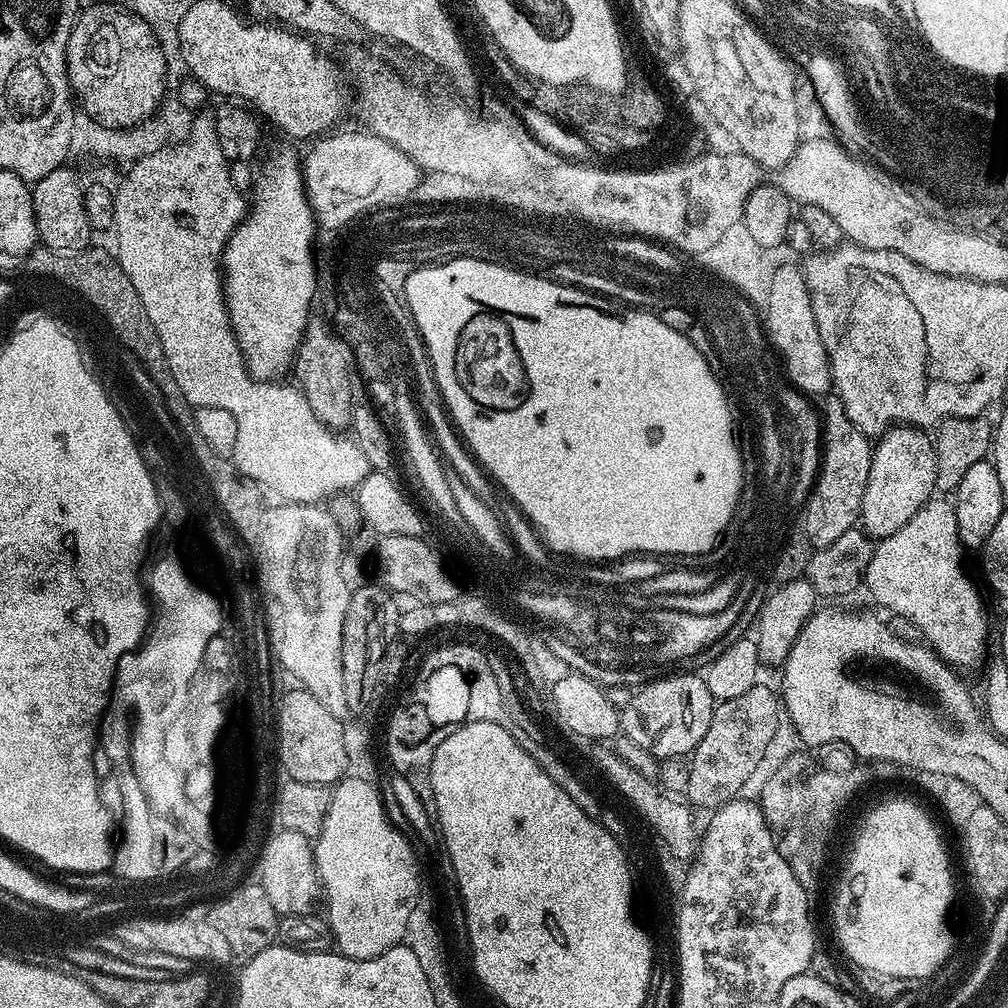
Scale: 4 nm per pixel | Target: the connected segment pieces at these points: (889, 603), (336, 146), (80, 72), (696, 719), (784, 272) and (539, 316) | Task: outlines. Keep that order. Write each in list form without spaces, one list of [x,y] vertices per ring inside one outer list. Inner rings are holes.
[[[929,500],[902,530],[873,547],[864,584],[882,607],[889,608],[896,618],[910,621],[913,629],[925,636],[927,647],[949,668],[979,669],[990,652],[988,612],[975,582],[964,573],[966,549],[958,538],[952,504],[944,500]]]
[[[378,131],[360,132],[321,137],[313,143],[306,158],[303,157],[304,188],[316,221],[323,227],[346,222],[356,211],[374,206],[374,202],[388,202],[390,210],[400,196],[412,196],[416,184],[432,188],[432,174],[419,163],[418,156],[410,158],[407,149]]]
[[[96,4],[93,8],[85,7],[79,13],[72,27],[70,42],[66,46],[66,66],[68,83],[73,97],[89,121],[103,120],[106,124],[127,124],[137,120],[144,113],[151,111],[152,103],[160,92],[161,64],[160,52],[155,41],[139,20],[125,15],[121,6],[115,4]]]
[[[703,675],[662,676],[649,680],[639,689],[641,692],[637,691],[633,695],[630,712],[636,715],[636,724],[640,727],[639,743],[647,748],[651,756],[684,758],[705,737],[710,727],[714,701]]]
[[[785,262],[779,271],[775,271],[763,323],[766,325],[767,339],[778,353],[792,387],[808,398],[823,397],[832,388],[832,371],[826,346],[822,346],[822,338],[818,334],[818,322],[814,322],[804,270],[799,263]]]
[[[449,258],[443,262],[433,263],[431,266],[419,267],[416,271],[410,273],[408,281],[405,283],[408,311],[416,321],[416,328],[420,333],[420,339],[423,340],[427,353],[434,357],[434,360],[430,363],[431,367],[438,369],[440,372],[440,382],[436,387],[442,386],[446,389],[442,404],[448,407],[446,412],[450,420],[453,420],[460,427],[460,432],[464,435],[461,436],[463,443],[475,446],[476,452],[480,452],[480,456],[484,456],[484,460],[488,460],[488,468],[492,468],[492,472],[496,472],[496,476],[500,476],[500,480],[504,480],[504,484],[508,484],[508,488],[512,488],[512,492],[516,492],[516,496],[520,496],[520,504],[524,504],[524,508],[528,508],[528,512],[532,512],[532,516],[536,516],[538,523],[544,524],[544,529],[548,532],[548,540],[552,540],[552,544],[556,544],[556,548],[564,548],[565,554],[570,558],[579,558],[584,562],[589,562],[588,560],[594,560],[590,562],[615,562],[629,554],[672,553],[674,555],[694,555],[702,554],[716,547],[735,514],[740,492],[743,490],[744,472],[743,458],[738,443],[738,432],[734,427],[734,408],[729,403],[728,395],[724,392],[719,378],[712,372],[706,362],[706,358],[682,333],[671,329],[666,322],[653,315],[651,311],[637,310],[632,306],[623,308],[617,306],[611,299],[605,298],[603,295],[593,294],[580,286],[567,288],[564,284],[555,284],[552,280],[543,280],[540,276],[531,276],[528,272],[515,272],[514,269],[503,268],[500,264],[502,263],[493,262],[488,258]]]

